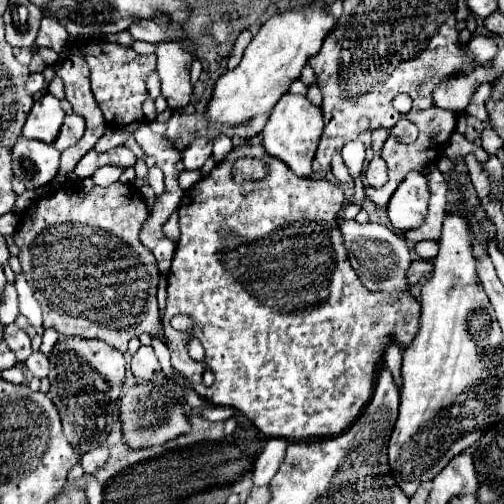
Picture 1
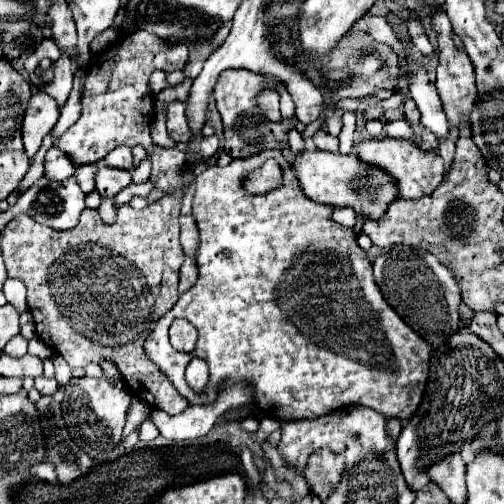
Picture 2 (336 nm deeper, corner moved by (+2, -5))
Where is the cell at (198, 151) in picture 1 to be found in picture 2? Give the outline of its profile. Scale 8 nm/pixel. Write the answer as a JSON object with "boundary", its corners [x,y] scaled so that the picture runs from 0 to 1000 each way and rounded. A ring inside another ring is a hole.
{"boundary":[[[417,268],[417,272],[405,272],[401,284],[397,284],[397,304],[405,315],[421,315],[433,300],[433,272],[429,268]]]}

